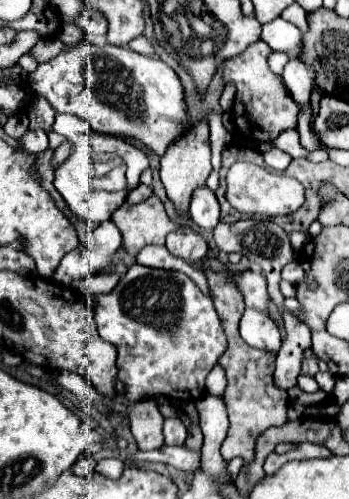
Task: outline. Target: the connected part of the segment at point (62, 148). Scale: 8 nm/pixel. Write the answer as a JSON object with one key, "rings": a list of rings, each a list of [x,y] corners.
{"rings":[[[65,141],[57,149],[55,149],[53,157],[54,169],[61,163],[63,163],[70,156],[72,151],[71,147],[71,143],[69,141]]]}

